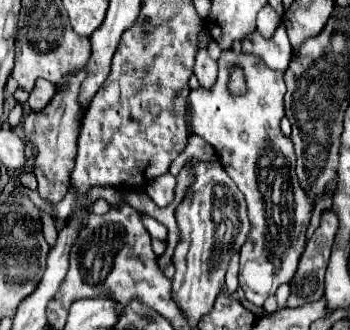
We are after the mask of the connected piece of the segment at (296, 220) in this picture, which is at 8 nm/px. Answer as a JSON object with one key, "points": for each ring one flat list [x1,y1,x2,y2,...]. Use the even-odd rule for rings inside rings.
{"points":[[223,50,217,62,217,82,211,88,191,90,191,94,187,96,187,120,193,128,193,134,201,136,215,148,225,172,231,176,231,180,247,200,247,212,253,230,249,234,249,240,241,248,241,274,249,264,269,264,267,270,271,272,271,280,267,282,265,290,263,286,253,286,253,280,243,280,241,288,251,304,263,306,267,296,275,294,281,284,287,284,297,270,297,260,305,248,305,230,311,218,313,202,301,190,295,176,293,142,279,130,279,120,285,116,285,74,271,70,259,56,245,52],[233,64,245,70,245,96,231,96,227,90,227,70]]}

